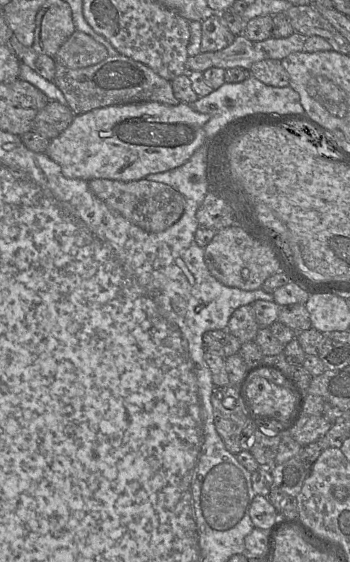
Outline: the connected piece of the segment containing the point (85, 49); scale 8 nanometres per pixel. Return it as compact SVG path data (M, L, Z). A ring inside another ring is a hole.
M75 30L53 57L56 64L70 69L95 65L109 57L106 48L91 36Z

